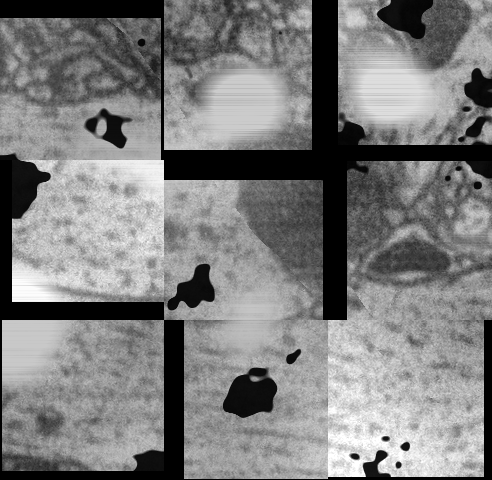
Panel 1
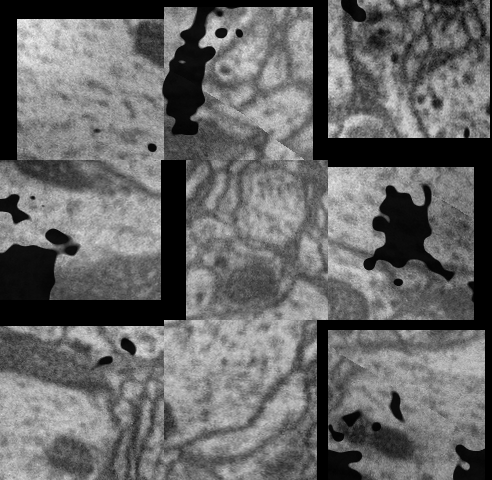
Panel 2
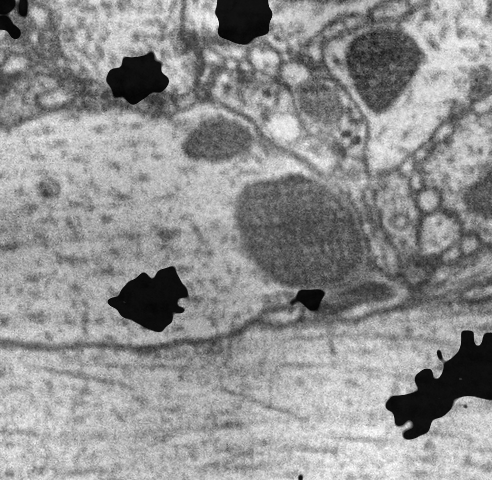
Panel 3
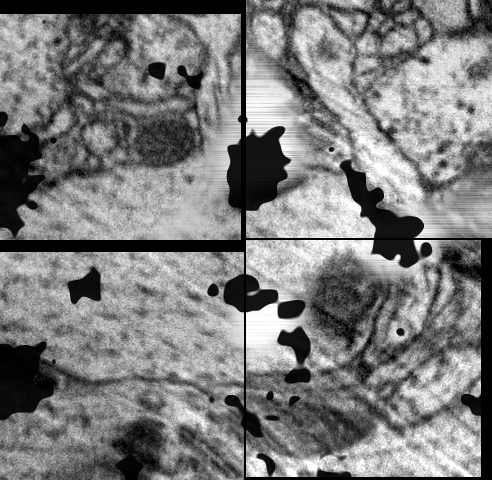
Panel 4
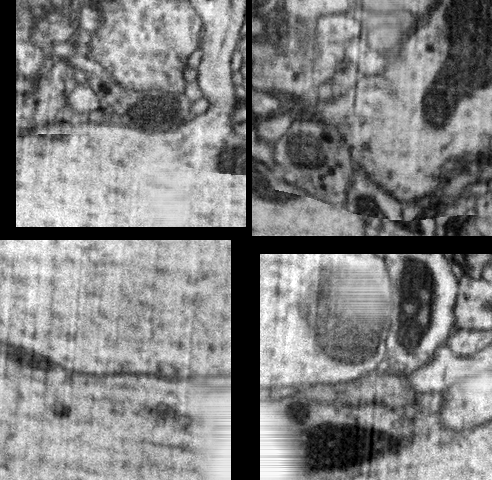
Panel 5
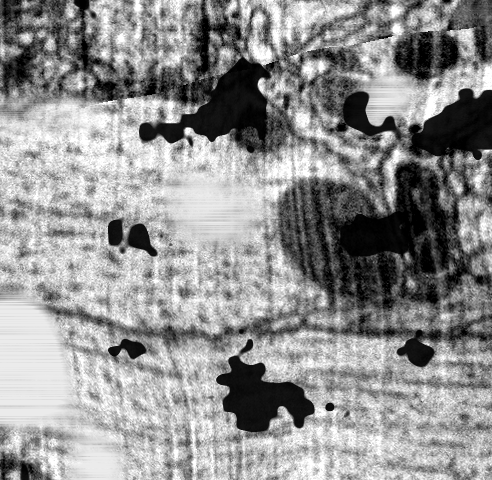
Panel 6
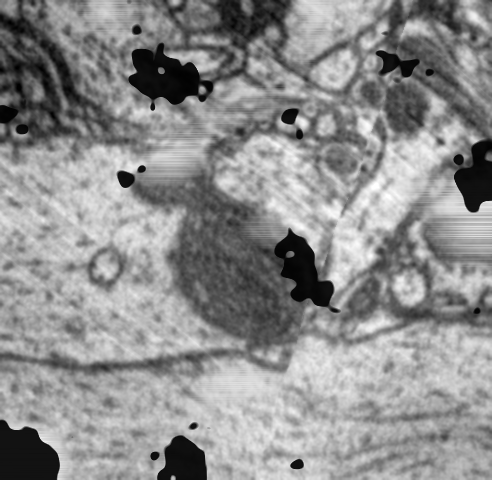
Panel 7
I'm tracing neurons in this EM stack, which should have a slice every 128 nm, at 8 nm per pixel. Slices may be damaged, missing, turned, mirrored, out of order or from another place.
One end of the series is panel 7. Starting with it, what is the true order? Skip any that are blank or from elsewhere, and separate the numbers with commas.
7, 1, 3, 6, 5, 4, 2

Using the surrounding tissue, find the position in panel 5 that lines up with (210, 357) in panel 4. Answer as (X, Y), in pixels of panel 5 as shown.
(190, 346)

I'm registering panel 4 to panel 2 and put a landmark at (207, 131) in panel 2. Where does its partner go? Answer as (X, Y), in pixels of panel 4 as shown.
(310, 413)

